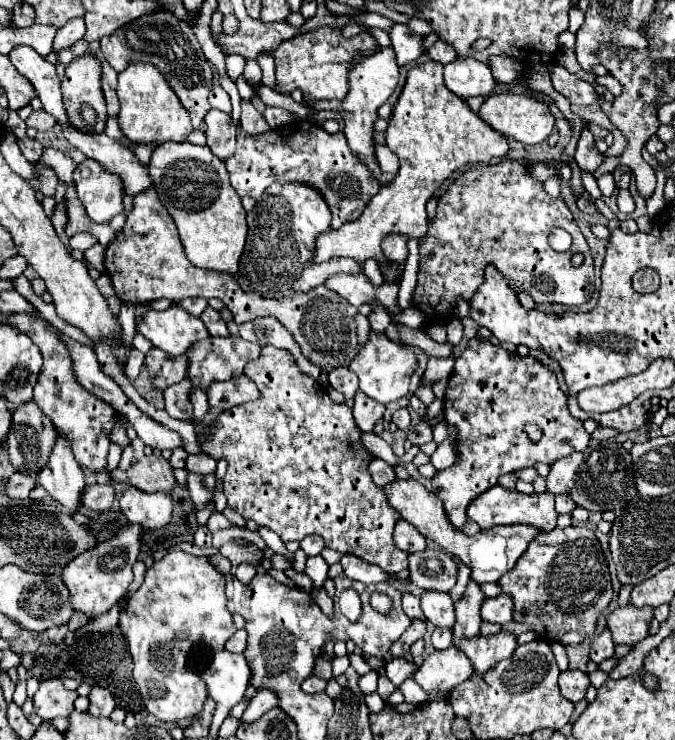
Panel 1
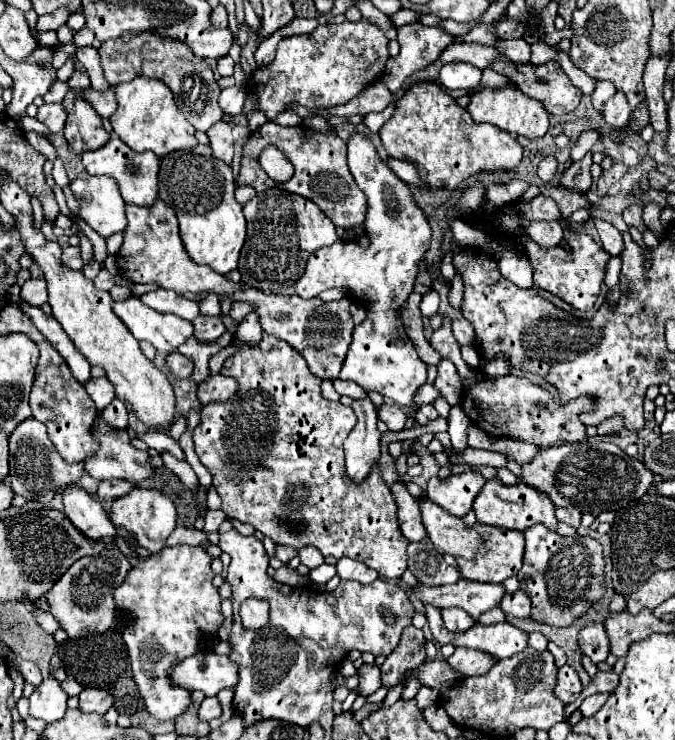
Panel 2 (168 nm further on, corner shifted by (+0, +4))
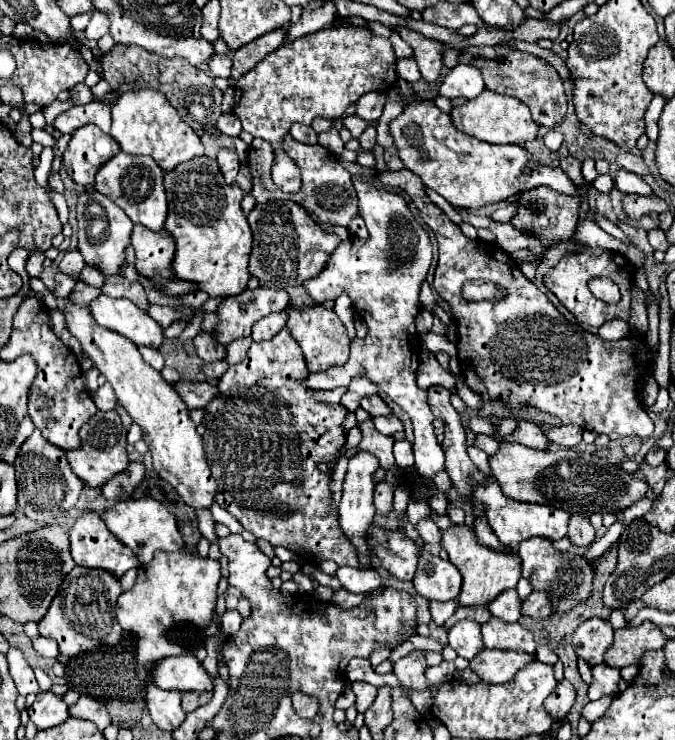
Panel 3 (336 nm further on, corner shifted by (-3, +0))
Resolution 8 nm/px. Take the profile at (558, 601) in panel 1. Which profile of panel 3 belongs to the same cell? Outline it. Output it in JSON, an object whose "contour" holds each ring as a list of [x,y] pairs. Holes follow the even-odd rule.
{"contour":[[[540,536],[524,540],[518,546],[518,554],[522,558],[522,576],[532,584],[532,590],[548,592],[554,612],[568,612],[568,608],[574,608],[576,604],[588,600],[596,578],[596,568],[592,568],[592,562],[582,554],[570,556],[568,552],[560,552],[552,546],[550,540],[544,540]]]}

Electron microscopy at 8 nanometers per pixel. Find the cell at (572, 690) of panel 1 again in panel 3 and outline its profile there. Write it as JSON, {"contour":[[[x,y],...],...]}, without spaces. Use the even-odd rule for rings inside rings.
{"contour":[[[560,680],[554,692],[544,700],[544,708],[552,714],[552,718],[562,720],[566,718],[574,702],[576,702],[576,688],[568,680]]]}

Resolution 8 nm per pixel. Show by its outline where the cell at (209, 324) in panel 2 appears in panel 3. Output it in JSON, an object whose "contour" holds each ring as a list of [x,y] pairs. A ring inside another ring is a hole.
{"contour":[[[198,332],[194,336],[194,348],[204,362],[222,360],[226,356],[226,346],[216,344],[216,338],[212,336],[212,332]]]}

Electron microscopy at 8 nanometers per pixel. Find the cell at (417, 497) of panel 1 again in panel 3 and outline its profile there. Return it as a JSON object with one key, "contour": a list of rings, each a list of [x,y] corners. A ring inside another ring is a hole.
{"contour":[[[452,524],[448,530],[440,530],[440,534],[442,534],[440,540],[442,548],[448,552],[450,562],[462,574],[462,592],[458,596],[458,602],[462,606],[486,606],[500,592],[516,588],[522,572],[518,552],[492,552],[492,548],[484,548],[476,540],[474,526],[468,524]]]}

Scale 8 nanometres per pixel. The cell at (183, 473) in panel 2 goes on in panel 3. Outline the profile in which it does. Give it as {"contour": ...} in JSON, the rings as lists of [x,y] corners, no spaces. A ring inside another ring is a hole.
{"contour":[[[198,508],[196,510],[196,516],[198,516],[198,526],[200,526],[200,532],[202,532],[202,536],[206,536],[210,542],[216,542],[216,532],[214,532],[214,518],[212,518],[212,514],[210,514],[210,510],[208,508]]]}

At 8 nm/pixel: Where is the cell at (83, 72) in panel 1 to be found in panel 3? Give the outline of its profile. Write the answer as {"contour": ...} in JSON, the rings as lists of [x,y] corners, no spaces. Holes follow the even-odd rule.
{"contour":[[[88,124],[72,132],[68,148],[62,154],[62,162],[70,178],[86,186],[94,182],[96,170],[118,150],[120,146],[110,134],[104,134],[94,124]]]}

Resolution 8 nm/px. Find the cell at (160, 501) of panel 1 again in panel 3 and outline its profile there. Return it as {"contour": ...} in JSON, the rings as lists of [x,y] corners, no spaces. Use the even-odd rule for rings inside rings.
{"contour":[[[128,498],[128,500],[120,500],[112,508],[108,508],[102,516],[104,516],[104,522],[106,522],[108,530],[138,556],[140,564],[148,564],[156,550],[174,552],[174,550],[184,548],[184,540],[182,540],[182,534],[178,530],[174,514],[168,512],[154,498],[138,498],[138,500],[136,498]]]}

